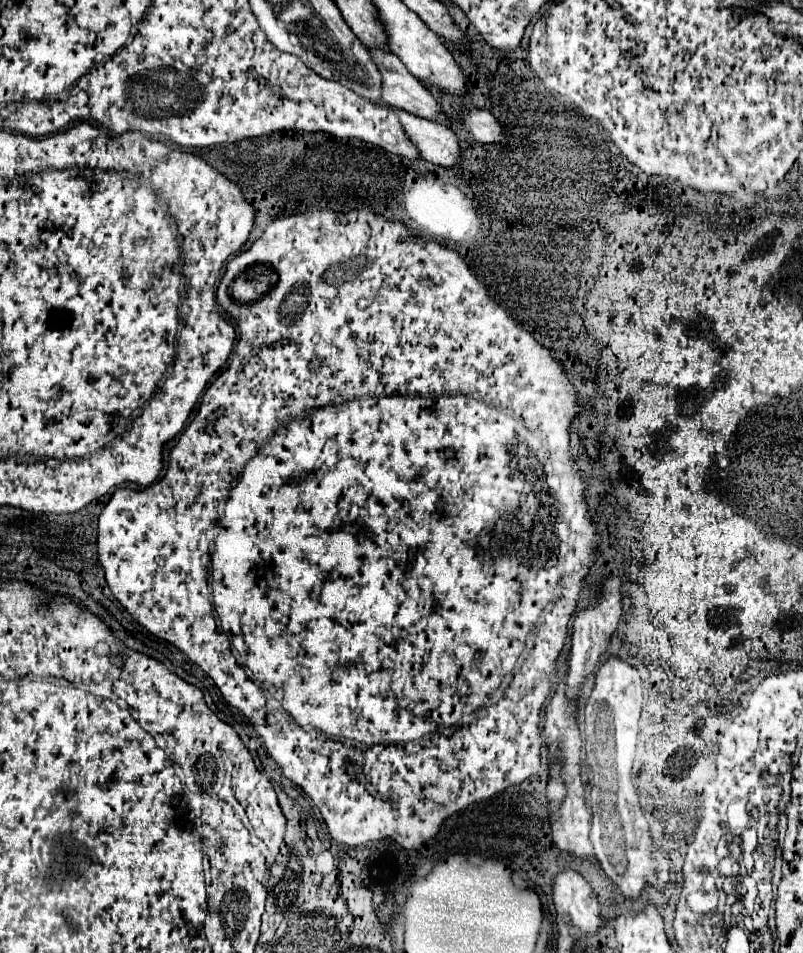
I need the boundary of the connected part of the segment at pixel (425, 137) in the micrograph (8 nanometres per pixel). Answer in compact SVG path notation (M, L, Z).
M402 110L392 112L398 114L402 126L406 126L406 134L410 134L424 160L444 168L454 168L458 164L462 150L456 134L450 128L438 126L436 122L426 122L426 118L410 116Z

